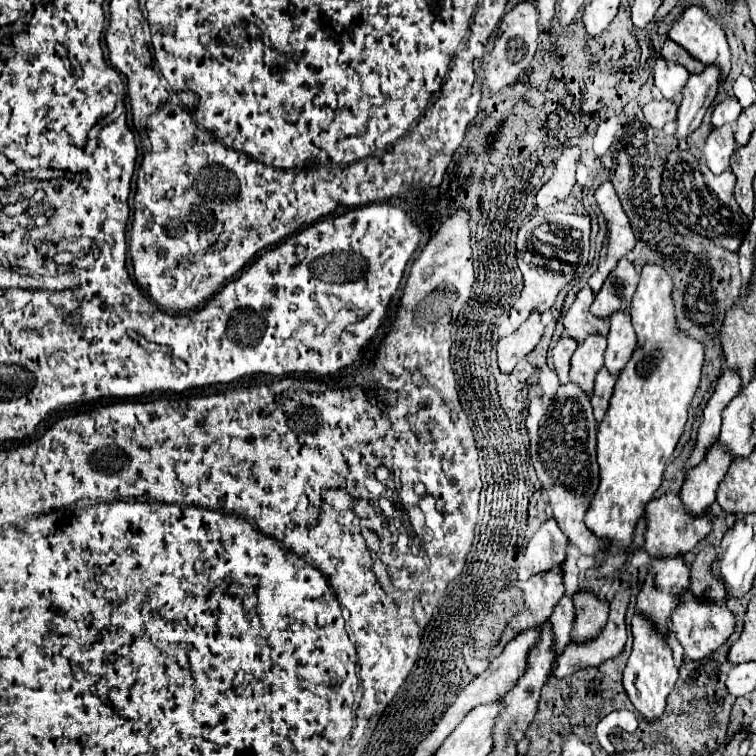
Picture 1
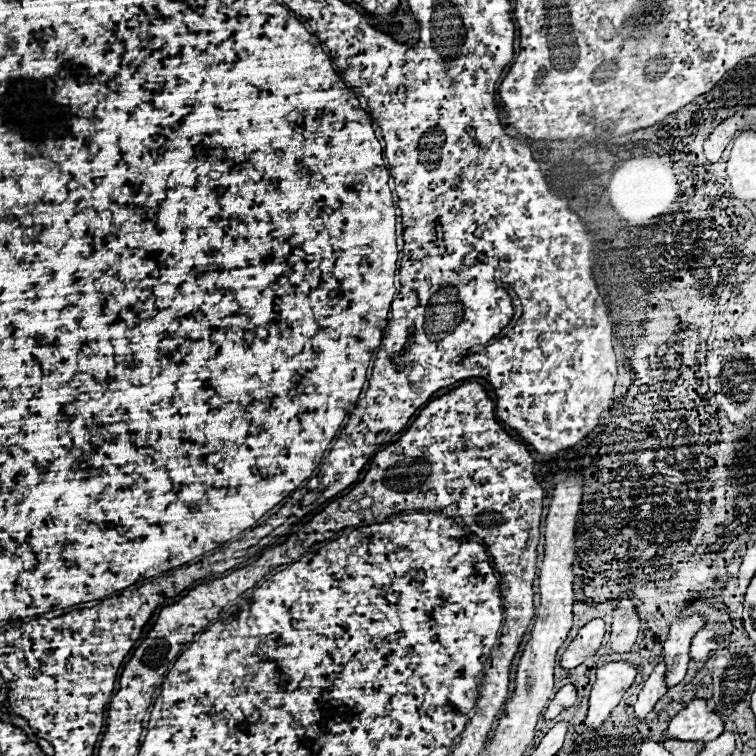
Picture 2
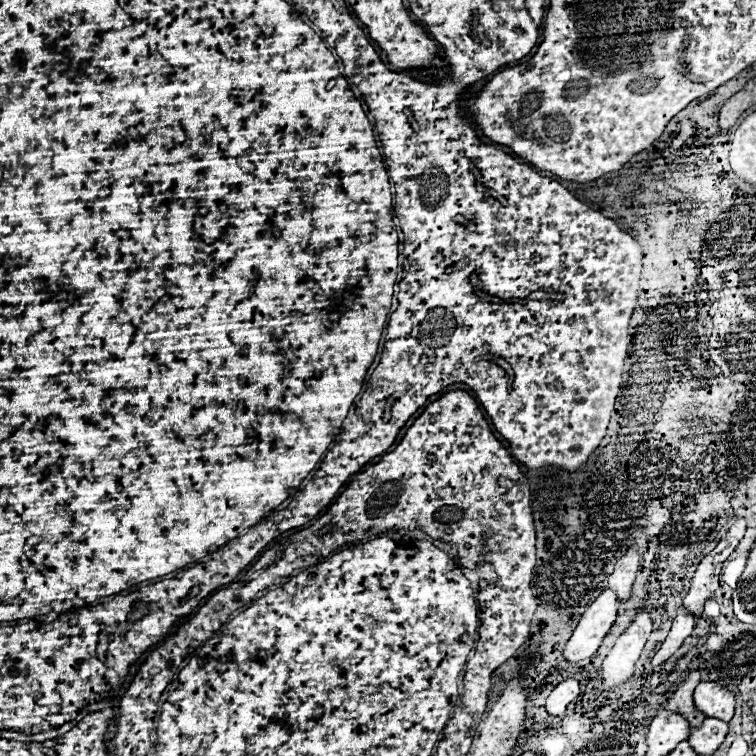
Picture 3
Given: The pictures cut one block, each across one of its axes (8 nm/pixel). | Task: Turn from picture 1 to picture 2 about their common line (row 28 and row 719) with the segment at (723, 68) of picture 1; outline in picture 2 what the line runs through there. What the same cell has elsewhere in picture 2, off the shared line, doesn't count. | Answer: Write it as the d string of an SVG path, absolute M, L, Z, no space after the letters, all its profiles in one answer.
M696 698L688 702L686 708L682 708L676 716L672 716L668 730L664 736L674 736L678 740L714 740L722 734L724 722L722 718L708 710L706 700Z

